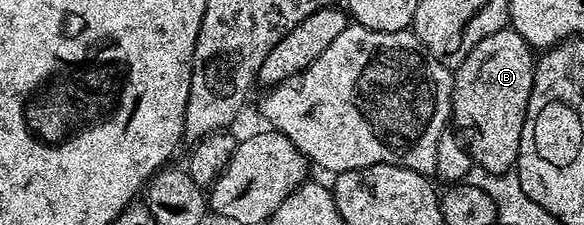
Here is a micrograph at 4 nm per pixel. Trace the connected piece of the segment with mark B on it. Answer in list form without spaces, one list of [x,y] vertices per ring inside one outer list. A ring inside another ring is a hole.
[[[508,27],[481,39],[454,70],[451,78],[453,129],[471,153],[472,162],[486,173],[505,173],[516,168],[536,60],[533,46],[517,30]]]

